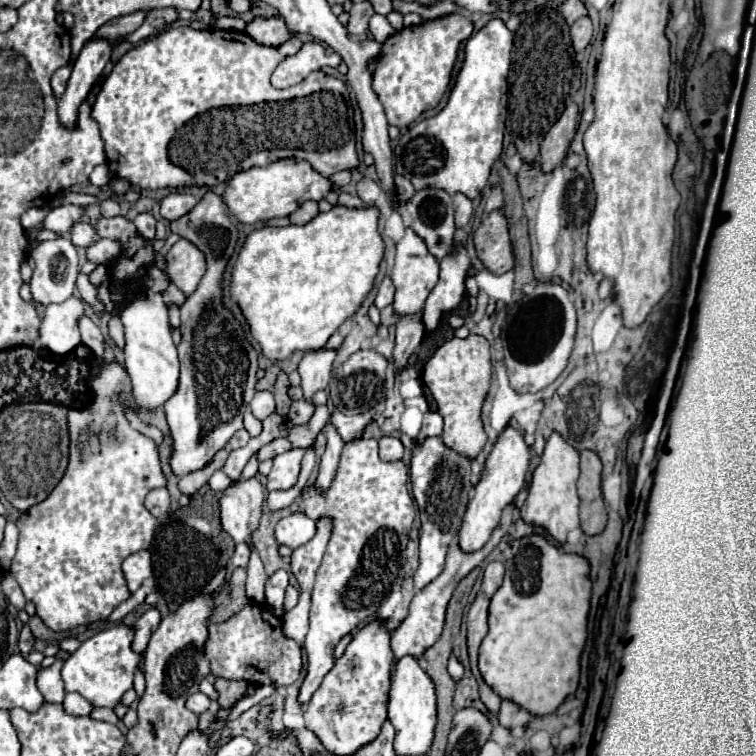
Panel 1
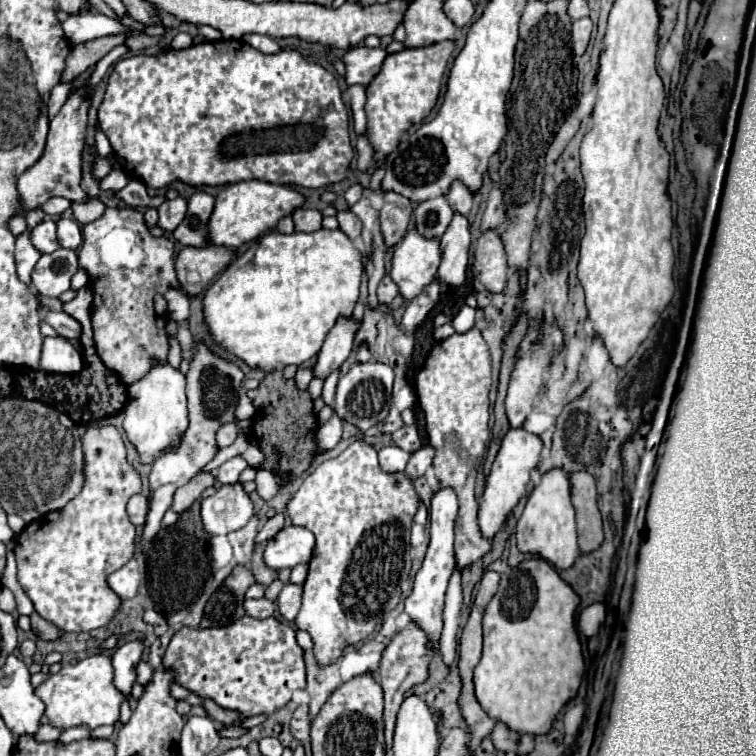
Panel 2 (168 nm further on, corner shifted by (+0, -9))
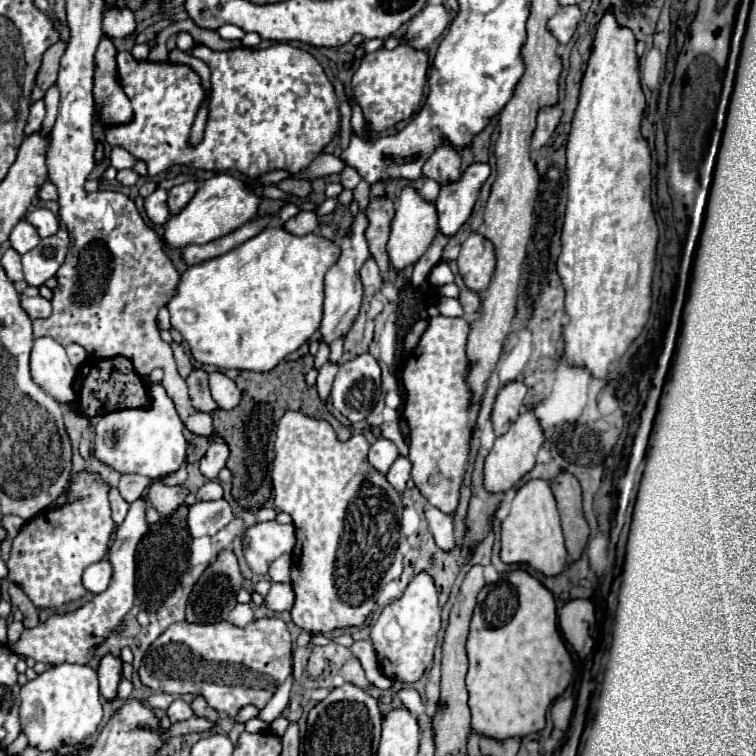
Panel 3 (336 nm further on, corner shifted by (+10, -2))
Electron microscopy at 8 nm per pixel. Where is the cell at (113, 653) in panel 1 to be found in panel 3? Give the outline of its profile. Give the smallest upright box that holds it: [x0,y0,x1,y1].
[20,663,102,751]

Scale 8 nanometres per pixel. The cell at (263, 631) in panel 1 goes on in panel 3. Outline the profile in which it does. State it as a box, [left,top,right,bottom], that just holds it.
[140,617,292,717]

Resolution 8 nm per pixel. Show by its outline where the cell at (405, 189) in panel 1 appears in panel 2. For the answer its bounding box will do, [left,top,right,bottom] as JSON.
[380,192,412,246]

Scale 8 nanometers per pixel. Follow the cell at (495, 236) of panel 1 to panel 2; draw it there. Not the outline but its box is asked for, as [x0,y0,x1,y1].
[472,230,508,294]

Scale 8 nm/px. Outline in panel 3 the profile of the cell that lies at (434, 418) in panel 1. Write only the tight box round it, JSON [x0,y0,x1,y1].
[386,457,412,491]

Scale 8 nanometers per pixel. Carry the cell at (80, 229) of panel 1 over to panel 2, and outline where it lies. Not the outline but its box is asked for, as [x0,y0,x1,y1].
[56,218,82,248]

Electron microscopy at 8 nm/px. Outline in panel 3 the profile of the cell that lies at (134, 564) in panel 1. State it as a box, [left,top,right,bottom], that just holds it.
[82,559,112,593]

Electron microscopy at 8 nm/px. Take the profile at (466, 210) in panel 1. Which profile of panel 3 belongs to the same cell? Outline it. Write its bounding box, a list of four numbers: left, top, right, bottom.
[424,143,462,185]

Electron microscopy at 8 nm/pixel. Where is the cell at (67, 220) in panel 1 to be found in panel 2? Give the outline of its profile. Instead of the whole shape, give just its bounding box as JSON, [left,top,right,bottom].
[30,220,60,254]

